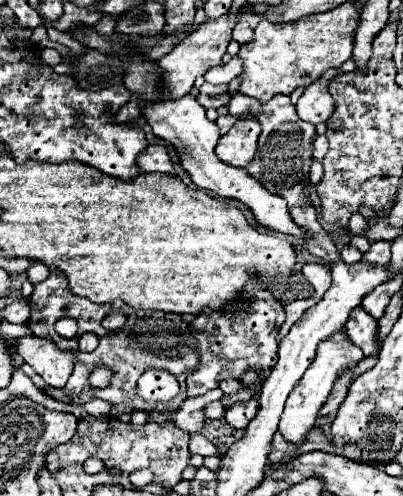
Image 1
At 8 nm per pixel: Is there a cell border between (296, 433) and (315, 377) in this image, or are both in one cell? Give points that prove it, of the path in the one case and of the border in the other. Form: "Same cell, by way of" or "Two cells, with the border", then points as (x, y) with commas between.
Same cell, by way of (301, 414)

